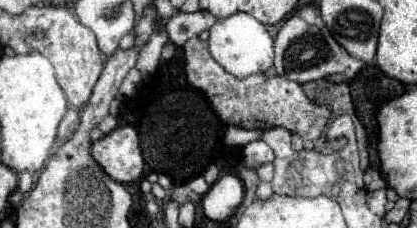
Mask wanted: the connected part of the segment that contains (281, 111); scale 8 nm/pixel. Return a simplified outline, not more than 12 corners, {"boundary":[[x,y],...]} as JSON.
{"boundary":[[198,36],[184,46],[186,78],[220,120],[282,126],[312,150],[332,110],[302,84],[236,78]]}

